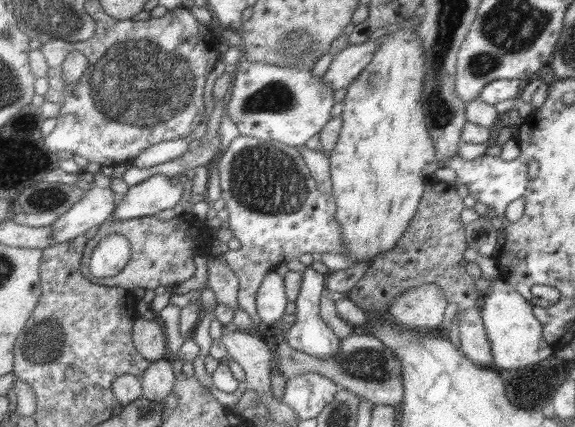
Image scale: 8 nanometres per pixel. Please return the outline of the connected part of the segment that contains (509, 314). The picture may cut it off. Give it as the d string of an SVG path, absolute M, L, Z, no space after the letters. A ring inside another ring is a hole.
M500 277L492 279L491 284L491 293L482 296L479 307L491 347L492 363L500 369L516 369L534 365L550 357L555 347L544 341L541 323L535 318L530 302Z

